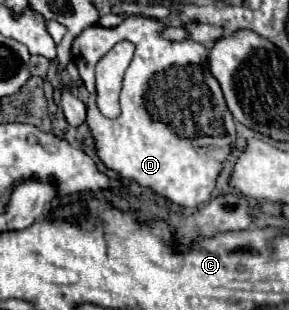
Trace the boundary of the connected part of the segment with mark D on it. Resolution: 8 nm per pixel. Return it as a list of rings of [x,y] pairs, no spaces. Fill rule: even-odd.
[[[126,17],[126,21],[114,29],[104,29],[92,25],[84,29],[72,43],[72,61],[80,71],[80,77],[90,93],[88,103],[88,129],[94,137],[96,155],[108,171],[116,171],[122,179],[134,181],[140,187],[148,187],[176,205],[198,207],[208,203],[210,193],[214,191],[218,171],[222,171],[222,155],[232,153],[236,141],[236,121],[224,103],[224,95],[216,77],[208,71],[208,47],[196,41],[168,41],[162,37],[164,23],[152,17]],[[118,41],[134,43],[134,57],[124,75],[122,93],[120,93],[120,115],[116,119],[106,119],[96,107],[96,87],[94,87],[94,67]]]

